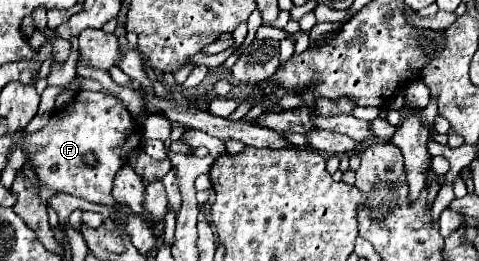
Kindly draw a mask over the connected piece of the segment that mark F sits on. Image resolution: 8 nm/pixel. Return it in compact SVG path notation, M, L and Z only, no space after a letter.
M78 91L76 99L58 109L44 129L26 137L24 151L38 181L50 191L112 205L112 181L138 145L142 145L140 129L118 99L104 93Z

